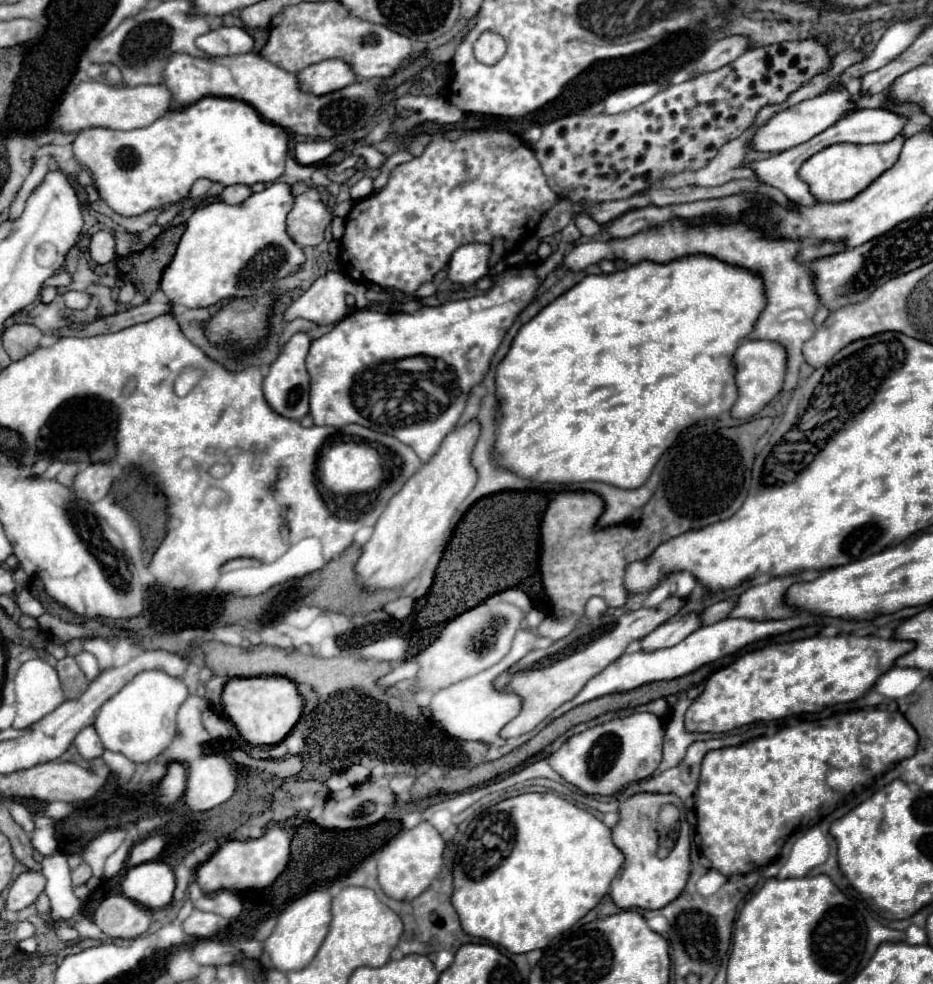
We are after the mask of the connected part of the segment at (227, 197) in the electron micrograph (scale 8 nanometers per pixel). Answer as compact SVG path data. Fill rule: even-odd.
M237 184L237 186L227 186L227 188L221 192L219 200L225 202L225 204L239 204L239 202L243 202L243 200L249 198L249 196L251 196L249 186Z

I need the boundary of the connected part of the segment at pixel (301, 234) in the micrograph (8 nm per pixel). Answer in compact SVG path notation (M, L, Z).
M313 188L295 198L295 206L287 216L287 232L301 246L319 246L333 216L345 218L351 206L353 202L339 202L329 208L321 202L319 192Z

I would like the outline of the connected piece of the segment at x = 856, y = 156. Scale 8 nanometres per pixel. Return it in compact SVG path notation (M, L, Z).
M899 134L883 144L833 144L811 156L801 166L799 176L809 184L813 196L817 196L821 202L845 202L863 192L897 162L903 142L905 136Z

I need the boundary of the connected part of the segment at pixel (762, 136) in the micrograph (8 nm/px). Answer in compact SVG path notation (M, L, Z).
M841 88L841 90L833 90L833 92L825 92L813 100L805 100L793 108L787 108L783 112L779 112L777 116L773 116L763 128L757 130L751 148L753 150L761 150L761 152L783 152L789 150L793 146L799 146L807 140L811 140L813 136L821 134L823 130L827 130L829 126L837 124L843 116L849 116L857 110L857 104L851 98L851 92Z

